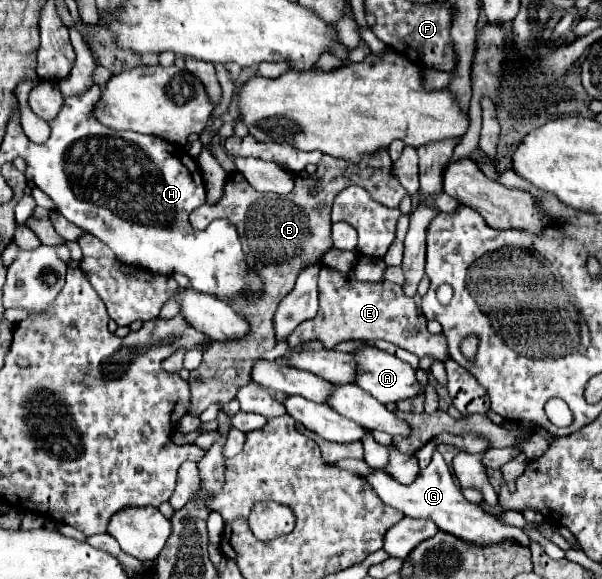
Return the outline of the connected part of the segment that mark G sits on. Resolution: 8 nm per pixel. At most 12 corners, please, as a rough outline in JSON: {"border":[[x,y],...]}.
{"border":[[438,451],[412,485],[366,481],[386,505],[476,547],[530,547],[522,529],[466,501]]}

